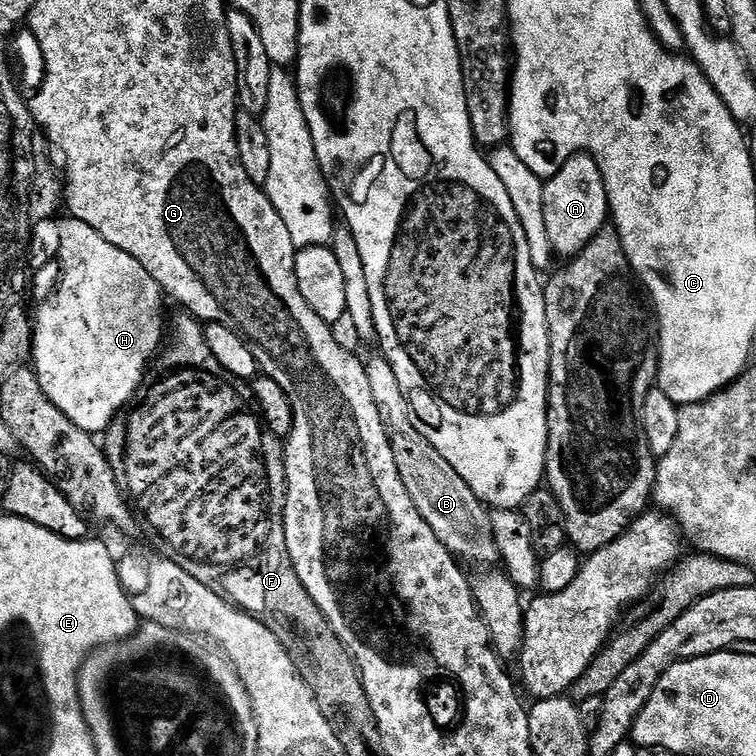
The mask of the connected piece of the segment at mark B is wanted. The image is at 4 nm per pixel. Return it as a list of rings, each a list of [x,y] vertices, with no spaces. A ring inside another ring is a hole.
[[[376,354],[372,361],[367,361],[366,367],[374,402],[388,428],[388,441],[394,450],[394,462],[398,462],[398,474],[402,474],[402,486],[406,486],[406,494],[410,494],[418,514],[422,514],[430,530],[457,561],[465,565],[499,565],[501,558],[495,538],[492,537],[489,509],[456,473],[454,466],[450,466],[450,462],[446,462],[446,458],[442,458],[442,454],[434,450],[434,446],[430,446],[430,442],[426,442],[426,438],[422,438],[418,430],[414,430],[402,386],[398,386],[398,378],[383,355]]]

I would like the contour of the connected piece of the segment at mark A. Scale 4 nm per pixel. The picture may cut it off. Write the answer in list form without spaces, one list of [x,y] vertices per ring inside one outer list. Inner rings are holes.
[[[576,153],[566,163],[559,165],[555,175],[543,185],[544,224],[549,236],[554,236],[555,244],[567,244],[571,249],[580,250],[580,244],[586,237],[594,238],[597,229],[610,214],[604,176],[596,160],[587,153]]]

